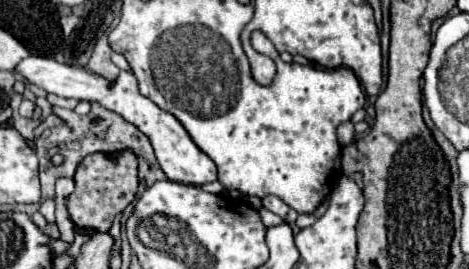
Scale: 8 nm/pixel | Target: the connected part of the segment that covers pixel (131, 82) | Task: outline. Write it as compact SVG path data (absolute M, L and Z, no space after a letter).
M28 56L18 64L16 70L24 76L26 82L44 88L48 94L96 102L110 112L118 112L126 122L134 124L140 132L144 132L150 138L156 160L170 180L182 182L182 184L194 184L194 186L202 186L206 182L216 180L214 162L194 144L194 140L190 138L186 128L170 112L158 108L154 102L150 102L150 98L140 94L136 76L132 72L120 72L118 78L114 82L110 82L104 76L90 72L88 68L60 64L48 56Z

